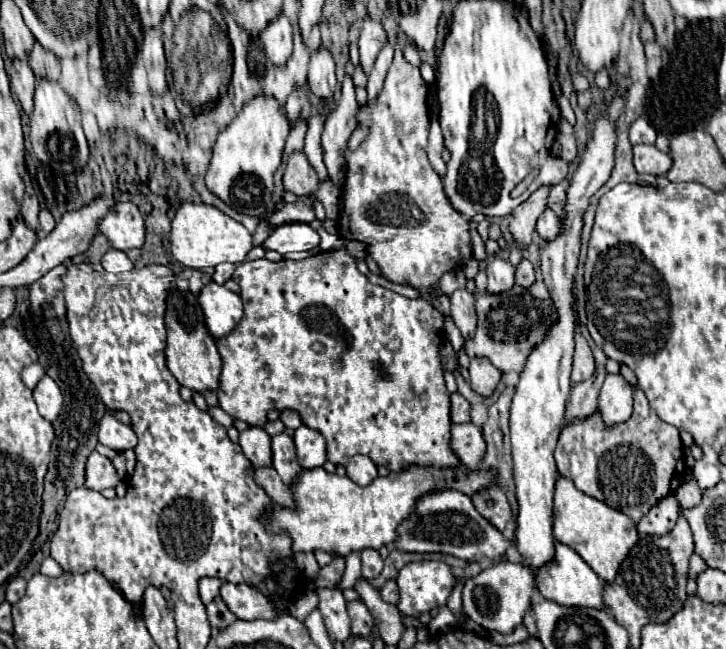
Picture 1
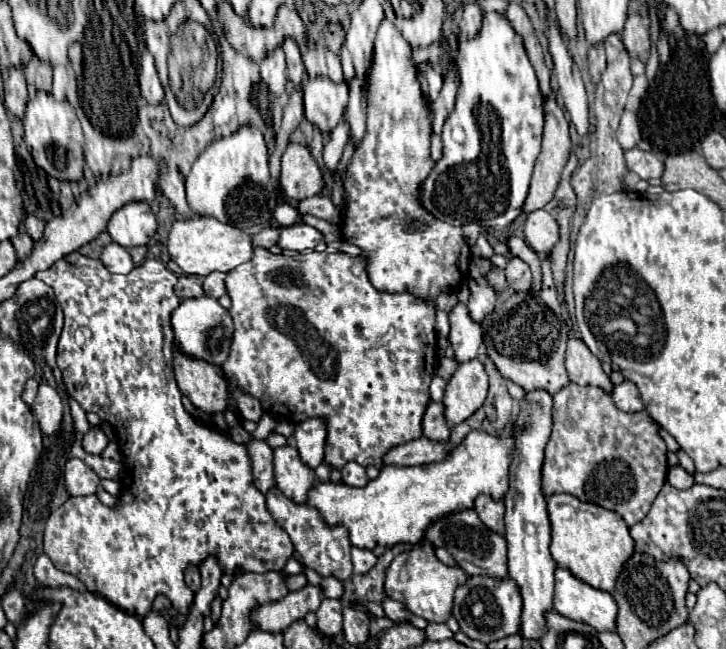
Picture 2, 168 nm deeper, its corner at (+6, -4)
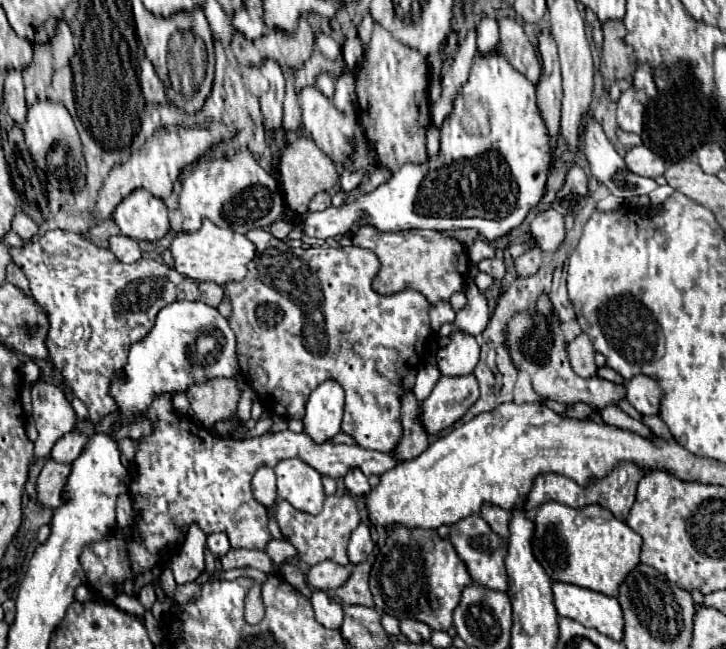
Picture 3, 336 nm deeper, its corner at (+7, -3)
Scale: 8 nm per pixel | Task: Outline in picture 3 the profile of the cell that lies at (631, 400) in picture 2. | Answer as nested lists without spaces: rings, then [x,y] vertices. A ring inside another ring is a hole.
[[[635,375],[627,385],[627,401],[643,415],[657,415],[661,405],[661,387],[647,375]]]

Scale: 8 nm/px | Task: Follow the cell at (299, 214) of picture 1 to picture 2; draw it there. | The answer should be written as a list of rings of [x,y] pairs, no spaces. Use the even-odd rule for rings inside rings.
[[[310,196],[306,200],[302,200],[298,204],[298,212],[304,214],[312,214],[316,218],[322,218],[330,224],[338,224],[340,222],[340,212],[338,208],[332,204],[332,200],[328,196]]]

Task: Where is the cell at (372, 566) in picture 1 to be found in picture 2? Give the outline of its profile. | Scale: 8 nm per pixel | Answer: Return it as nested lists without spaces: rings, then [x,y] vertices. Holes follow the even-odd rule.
[[[352,548],[352,564],[354,564],[354,574],[366,574],[370,572],[370,568],[374,568],[376,564],[376,556],[370,550],[362,550],[362,548]]]

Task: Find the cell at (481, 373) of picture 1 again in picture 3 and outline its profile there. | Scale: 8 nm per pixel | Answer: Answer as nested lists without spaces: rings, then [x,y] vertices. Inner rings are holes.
[[[473,375],[461,377],[441,377],[431,395],[419,403],[421,425],[427,435],[437,435],[443,429],[449,429],[455,421],[459,421],[465,411],[479,399],[477,379]]]

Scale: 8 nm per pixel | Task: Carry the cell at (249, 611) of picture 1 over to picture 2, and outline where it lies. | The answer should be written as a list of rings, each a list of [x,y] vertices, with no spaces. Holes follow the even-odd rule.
[[[308,584],[302,590],[290,592],[280,602],[268,602],[250,612],[252,622],[266,632],[282,632],[292,622],[304,620],[308,612],[316,612],[322,602],[320,588]]]

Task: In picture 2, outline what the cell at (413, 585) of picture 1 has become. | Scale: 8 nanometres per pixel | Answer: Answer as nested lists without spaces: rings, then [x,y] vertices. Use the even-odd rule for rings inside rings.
[[[426,542],[416,546],[412,552],[396,556],[386,572],[386,594],[400,600],[408,612],[426,618],[428,622],[446,622],[452,612],[454,590],[466,582],[466,572],[462,568],[444,566],[436,556],[434,548]]]

